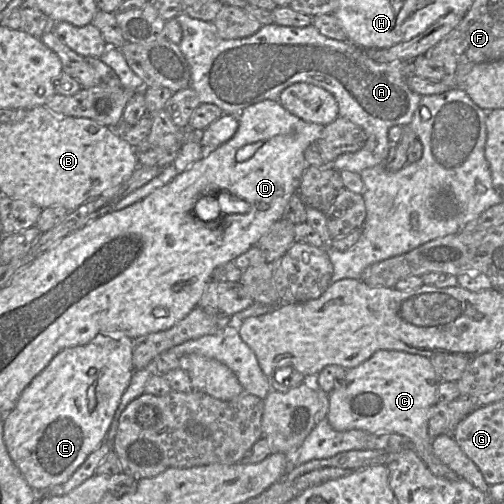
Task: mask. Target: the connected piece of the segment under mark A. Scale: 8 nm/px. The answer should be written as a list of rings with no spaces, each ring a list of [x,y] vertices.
[[[180,14],[176,19],[182,29],[182,39],[178,46],[190,68],[190,88],[196,91],[201,103],[215,104],[225,114],[239,115],[243,109],[257,102],[278,101],[281,92],[295,83],[313,84],[333,94],[338,103],[339,116],[360,126],[367,137],[360,150],[344,153],[329,165],[337,171],[360,174],[364,169],[383,164],[392,145],[388,137],[389,129],[395,125],[409,125],[419,107],[421,95],[412,91],[407,84],[407,79],[414,76],[412,61],[377,62],[360,46],[347,40],[329,38],[314,25],[293,27],[272,23],[262,25],[249,37],[225,40],[218,35],[213,22],[195,19],[187,14]]]

